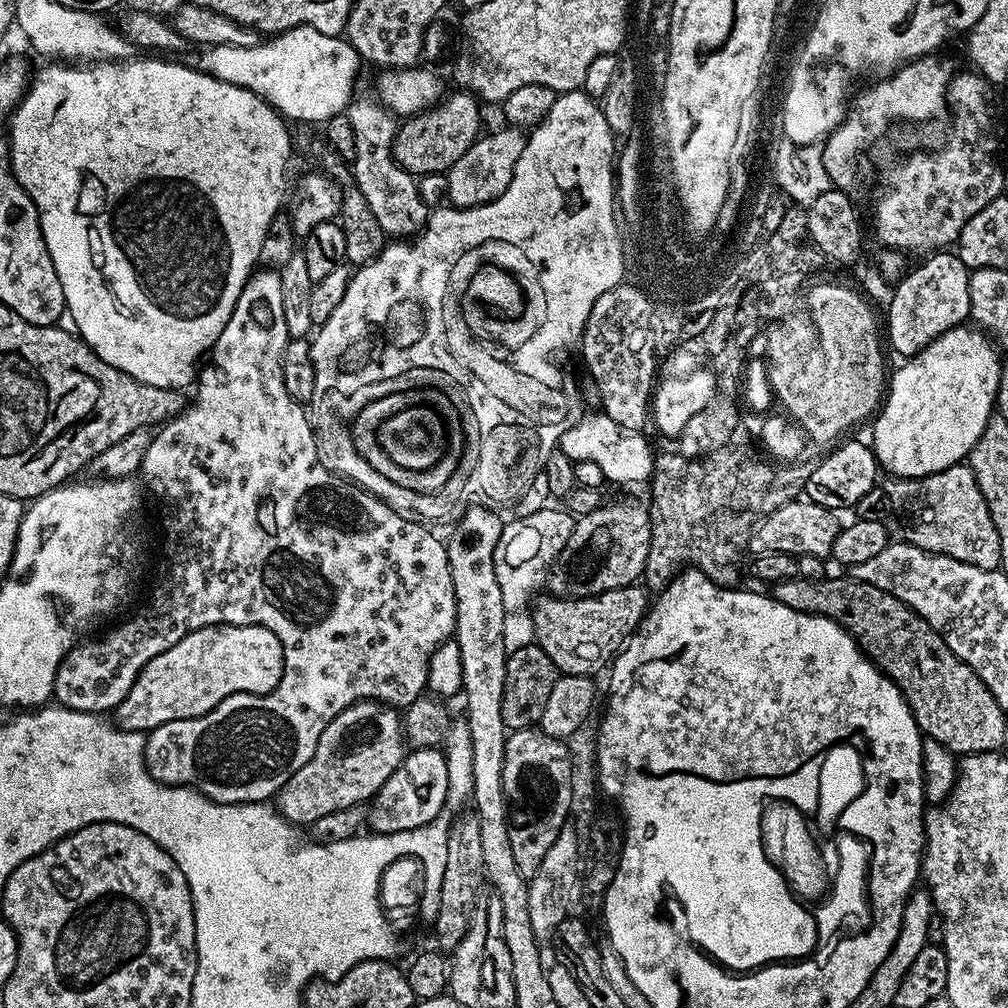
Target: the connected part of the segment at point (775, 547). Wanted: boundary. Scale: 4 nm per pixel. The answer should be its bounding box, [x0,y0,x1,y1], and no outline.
[746,498,842,557]

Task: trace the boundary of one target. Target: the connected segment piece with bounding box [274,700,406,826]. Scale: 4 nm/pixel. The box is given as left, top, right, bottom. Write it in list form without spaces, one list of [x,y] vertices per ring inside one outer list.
[[[361,700],[359,704],[352,704],[342,710],[342,714],[338,714],[338,718],[334,718],[334,722],[330,722],[330,726],[322,730],[322,738],[318,738],[318,746],[310,762],[306,762],[302,770],[298,770],[280,787],[274,800],[275,807],[290,823],[311,826],[325,814],[334,814],[334,810],[343,810],[345,806],[371,801],[382,782],[386,782],[386,778],[390,778],[390,774],[398,770],[405,755],[406,741],[401,713],[395,708],[377,704],[374,700]]]

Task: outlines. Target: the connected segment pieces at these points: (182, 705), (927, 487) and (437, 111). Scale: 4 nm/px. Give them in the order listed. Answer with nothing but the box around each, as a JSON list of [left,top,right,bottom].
[[114,624,284,734],[882,463,1002,570],[392,90,481,178]]

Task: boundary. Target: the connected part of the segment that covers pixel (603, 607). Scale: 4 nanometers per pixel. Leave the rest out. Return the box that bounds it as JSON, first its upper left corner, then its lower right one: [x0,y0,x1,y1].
[530,583,650,677]

